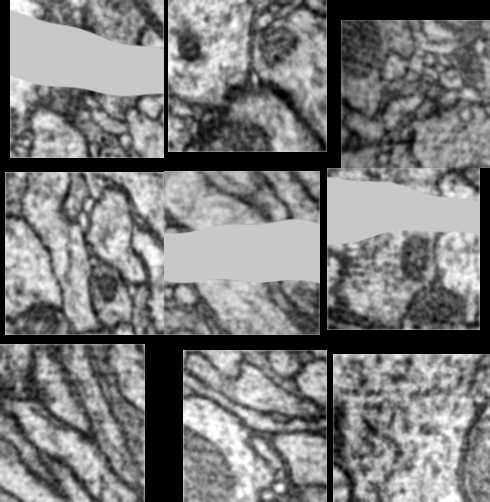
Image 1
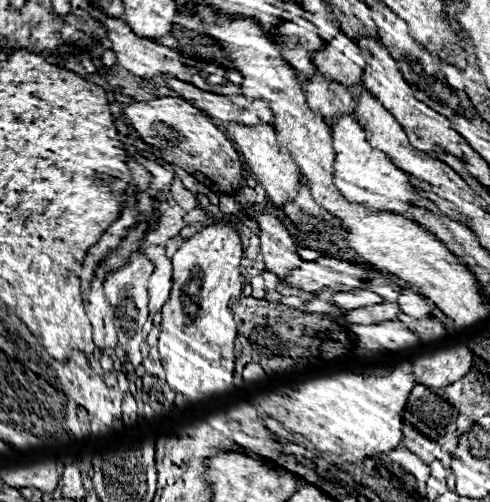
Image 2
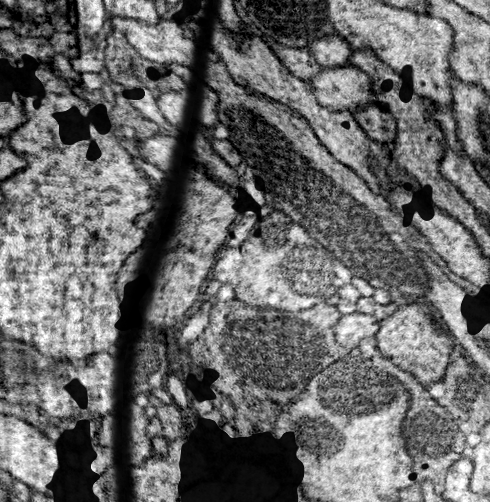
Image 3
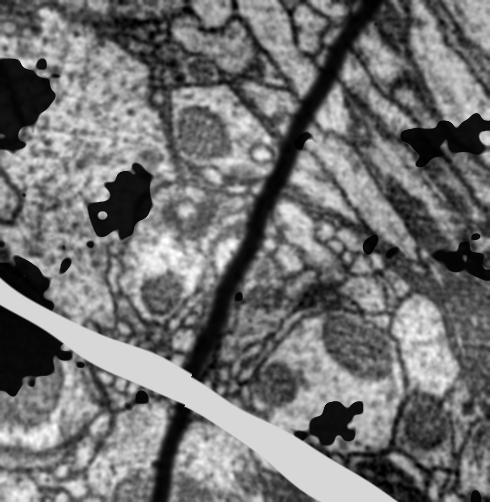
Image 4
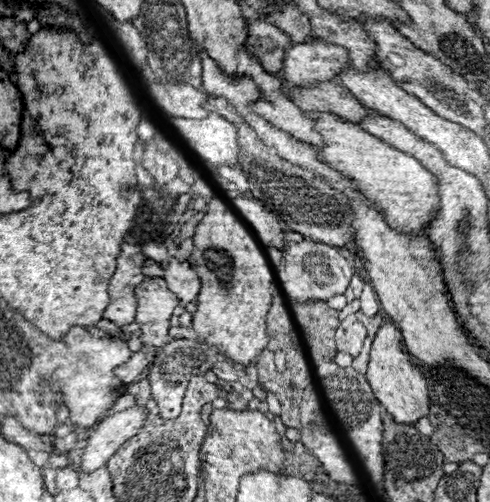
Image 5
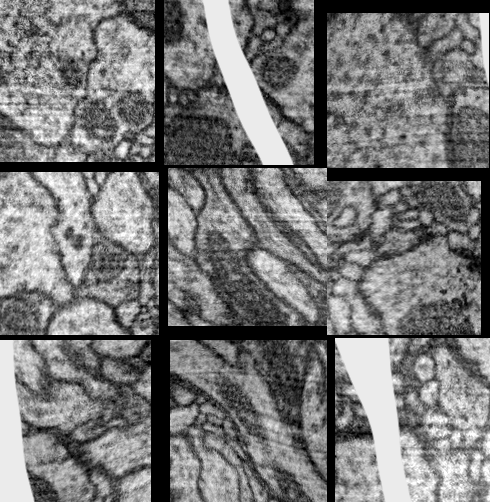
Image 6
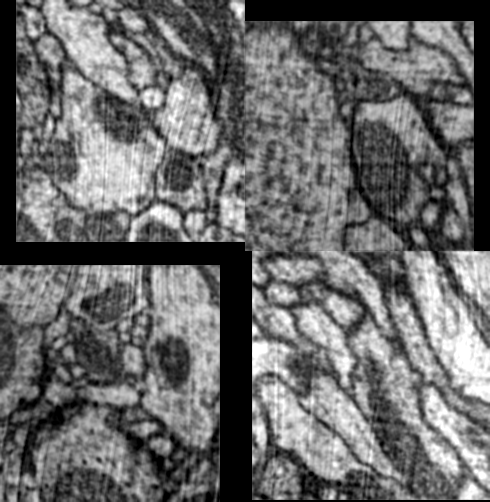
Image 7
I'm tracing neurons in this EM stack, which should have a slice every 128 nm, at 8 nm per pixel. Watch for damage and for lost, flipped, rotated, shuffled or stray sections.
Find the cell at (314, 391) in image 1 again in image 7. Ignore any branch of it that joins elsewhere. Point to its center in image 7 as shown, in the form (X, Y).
(316, 324)

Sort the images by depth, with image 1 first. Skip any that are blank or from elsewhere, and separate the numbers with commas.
1, 6, 7, 4, 2, 5, 3

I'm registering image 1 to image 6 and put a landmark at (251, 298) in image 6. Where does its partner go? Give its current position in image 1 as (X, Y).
(35, 471)

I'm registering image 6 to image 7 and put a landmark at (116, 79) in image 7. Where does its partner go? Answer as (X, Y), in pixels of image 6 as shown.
(219, 489)

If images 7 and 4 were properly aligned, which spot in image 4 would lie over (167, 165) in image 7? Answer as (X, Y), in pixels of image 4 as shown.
(409, 409)

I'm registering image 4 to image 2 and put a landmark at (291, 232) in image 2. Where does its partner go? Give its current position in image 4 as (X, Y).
(301, 193)

